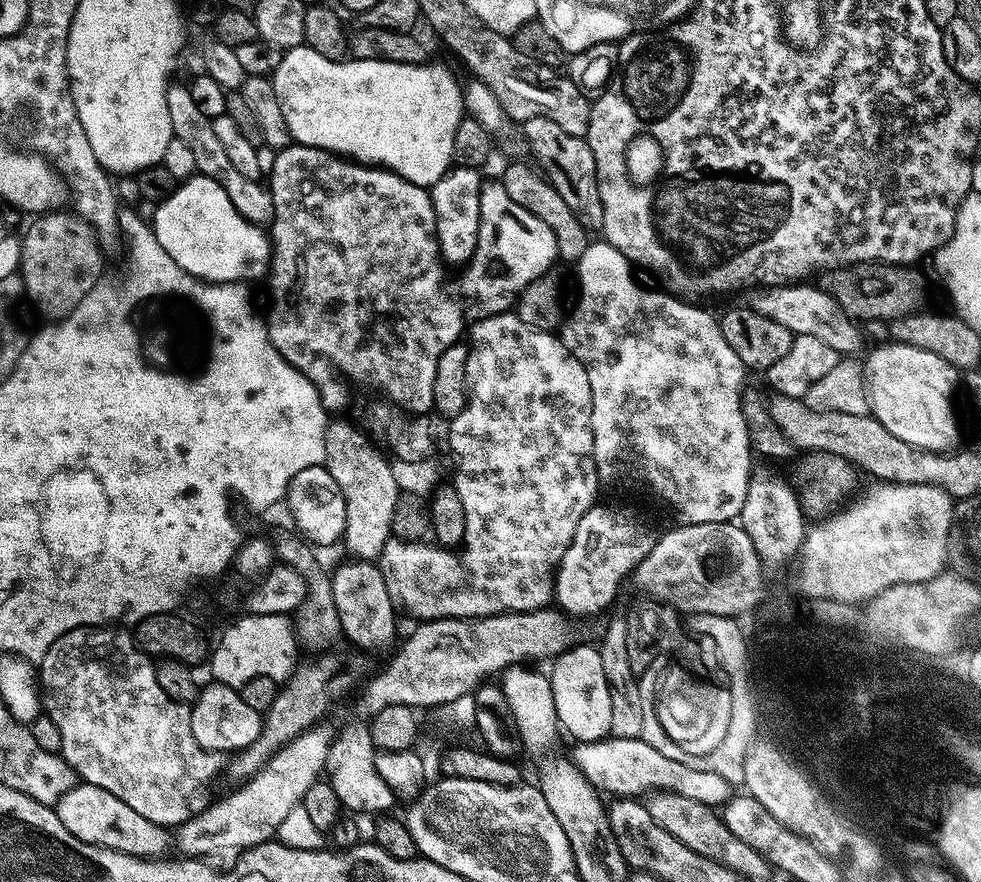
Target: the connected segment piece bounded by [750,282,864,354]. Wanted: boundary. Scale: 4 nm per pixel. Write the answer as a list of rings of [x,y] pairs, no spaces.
[[[793,282],[765,287],[753,295],[757,296],[750,300],[750,307],[760,314],[766,314],[768,318],[774,318],[780,325],[786,326],[786,330],[790,330],[793,336],[819,338],[820,341],[826,342],[826,346],[830,346],[838,353],[856,354],[856,351],[864,344],[864,336],[860,333],[861,325],[848,316],[846,310],[829,293],[824,292],[815,283],[808,283],[812,282]]]

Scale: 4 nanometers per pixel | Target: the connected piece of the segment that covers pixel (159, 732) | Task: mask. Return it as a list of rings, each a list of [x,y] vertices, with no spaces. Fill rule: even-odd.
[[[120,626],[75,628],[62,634],[62,638],[58,638],[58,642],[54,642],[54,646],[50,646],[50,650],[46,650],[46,654],[38,661],[38,687],[42,693],[42,708],[54,722],[54,726],[58,726],[58,730],[62,733],[60,752],[65,762],[76,771],[77,777],[83,783],[102,786],[102,790],[110,790],[110,794],[114,794],[114,798],[122,798],[122,802],[126,802],[126,806],[131,806],[137,814],[142,814],[142,818],[146,818],[150,822],[161,826],[169,826],[168,824],[179,826],[194,815],[194,808],[191,808],[188,803],[215,778],[216,771],[220,768],[221,757],[215,752],[208,752],[200,745],[198,738],[194,738],[191,707],[187,703],[175,700],[170,694],[166,694],[166,690],[162,690],[162,686],[158,686],[153,657],[140,647],[137,637],[133,633],[131,636],[124,628],[116,627]]]

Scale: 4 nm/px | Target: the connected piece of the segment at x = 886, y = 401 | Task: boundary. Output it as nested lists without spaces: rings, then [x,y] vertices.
[[[887,342],[881,348],[876,348],[869,354],[866,359],[866,383],[868,385],[868,402],[870,405],[871,415],[876,417],[878,422],[882,422],[882,426],[886,426],[886,430],[890,430],[890,434],[894,434],[894,438],[902,438],[902,442],[910,442],[919,448],[925,448],[931,452],[946,452],[957,447],[956,439],[960,436],[960,424],[956,421],[956,404],[952,399],[956,396],[956,376],[958,370],[950,362],[946,362],[946,358],[938,358],[938,354],[934,354],[930,350],[918,350],[918,346],[906,346],[899,342]]]

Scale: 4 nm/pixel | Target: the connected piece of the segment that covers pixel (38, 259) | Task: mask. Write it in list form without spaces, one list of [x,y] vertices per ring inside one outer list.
[[[47,212],[37,215],[35,220],[20,238],[20,267],[18,269],[24,284],[25,295],[50,322],[59,322],[76,308],[78,302],[93,289],[103,277],[102,268],[106,264],[91,225],[80,217],[62,212]]]

